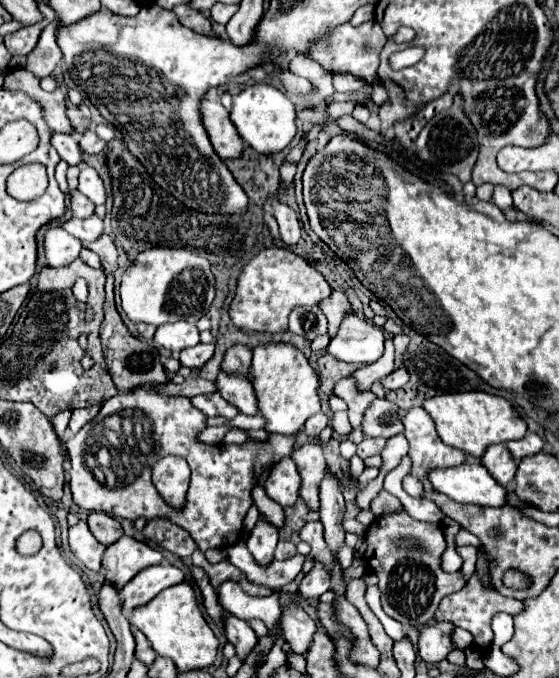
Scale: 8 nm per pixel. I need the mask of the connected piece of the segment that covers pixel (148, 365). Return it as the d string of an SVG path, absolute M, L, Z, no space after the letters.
M110 275L106 279L106 303L104 303L104 321L102 321L102 329L100 329L100 339L102 339L102 345L106 347L104 359L106 359L108 373L114 381L114 385L118 387L118 391L128 391L134 385L142 385L148 381L168 383L164 367L162 367L160 357L158 357L158 349L148 341L140 341L140 339L132 337L130 331L126 329L126 325L122 323L122 317L118 315L116 305L114 305L112 285L114 285L114 277Z

